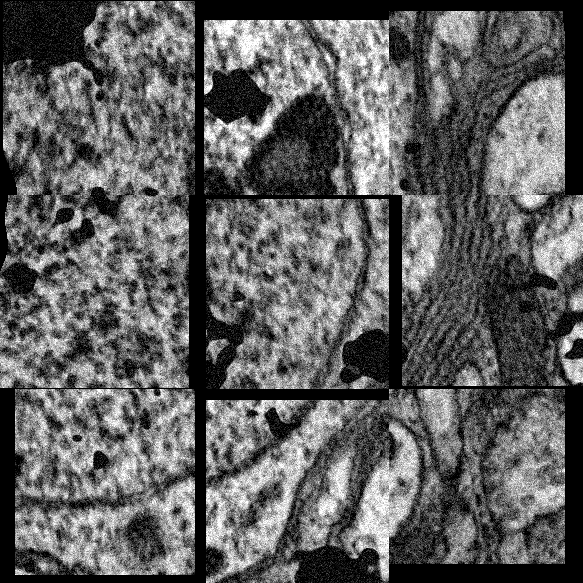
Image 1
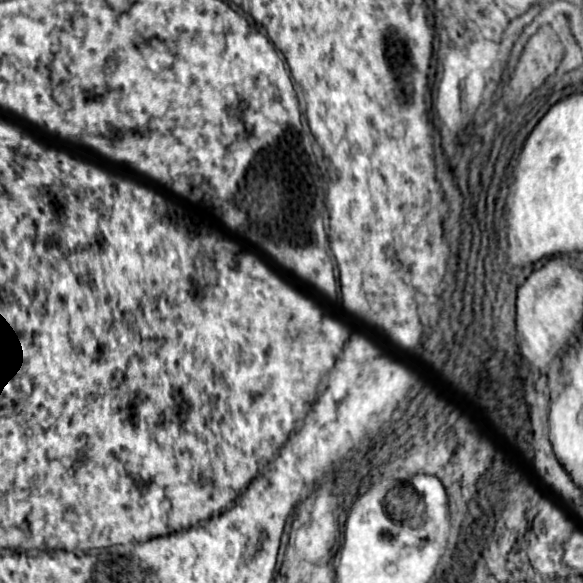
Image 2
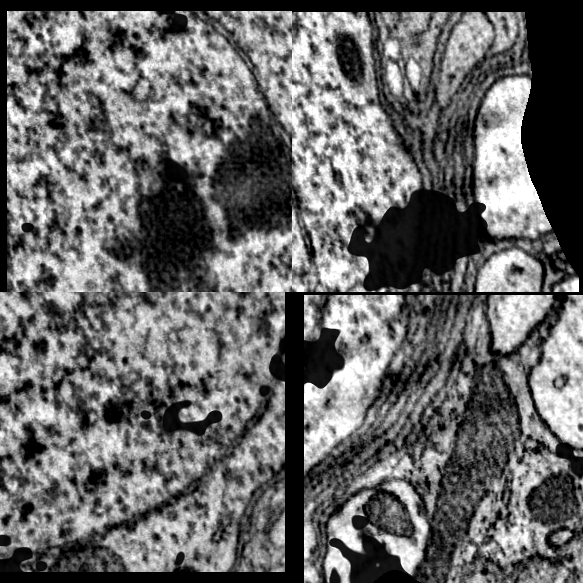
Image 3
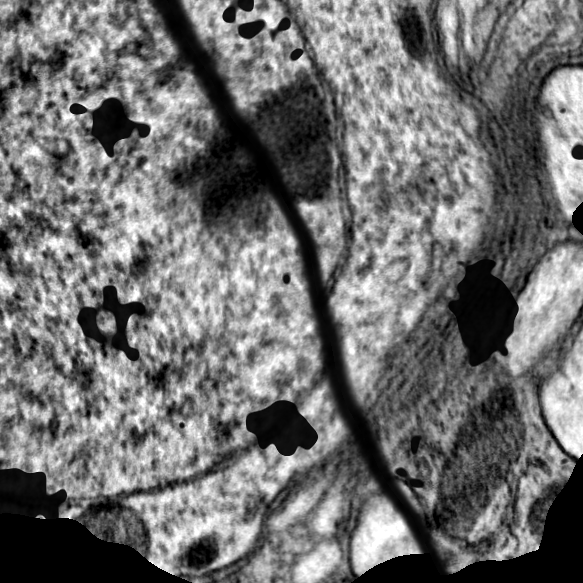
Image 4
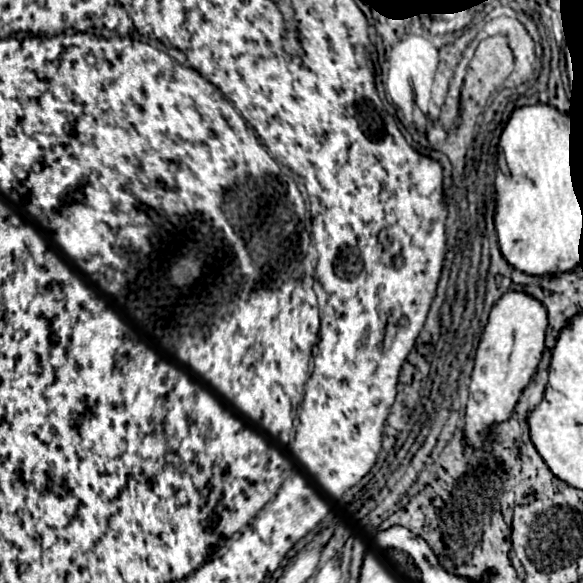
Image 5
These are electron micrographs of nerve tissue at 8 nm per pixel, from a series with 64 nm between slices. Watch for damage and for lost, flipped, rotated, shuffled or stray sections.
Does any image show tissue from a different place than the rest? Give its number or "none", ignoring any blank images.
none

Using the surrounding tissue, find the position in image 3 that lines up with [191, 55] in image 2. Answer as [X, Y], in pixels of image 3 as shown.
[152, 50]

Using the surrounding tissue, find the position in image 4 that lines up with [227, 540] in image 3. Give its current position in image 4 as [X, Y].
[252, 523]

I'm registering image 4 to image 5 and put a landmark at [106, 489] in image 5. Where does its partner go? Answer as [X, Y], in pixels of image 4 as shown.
[126, 387]

